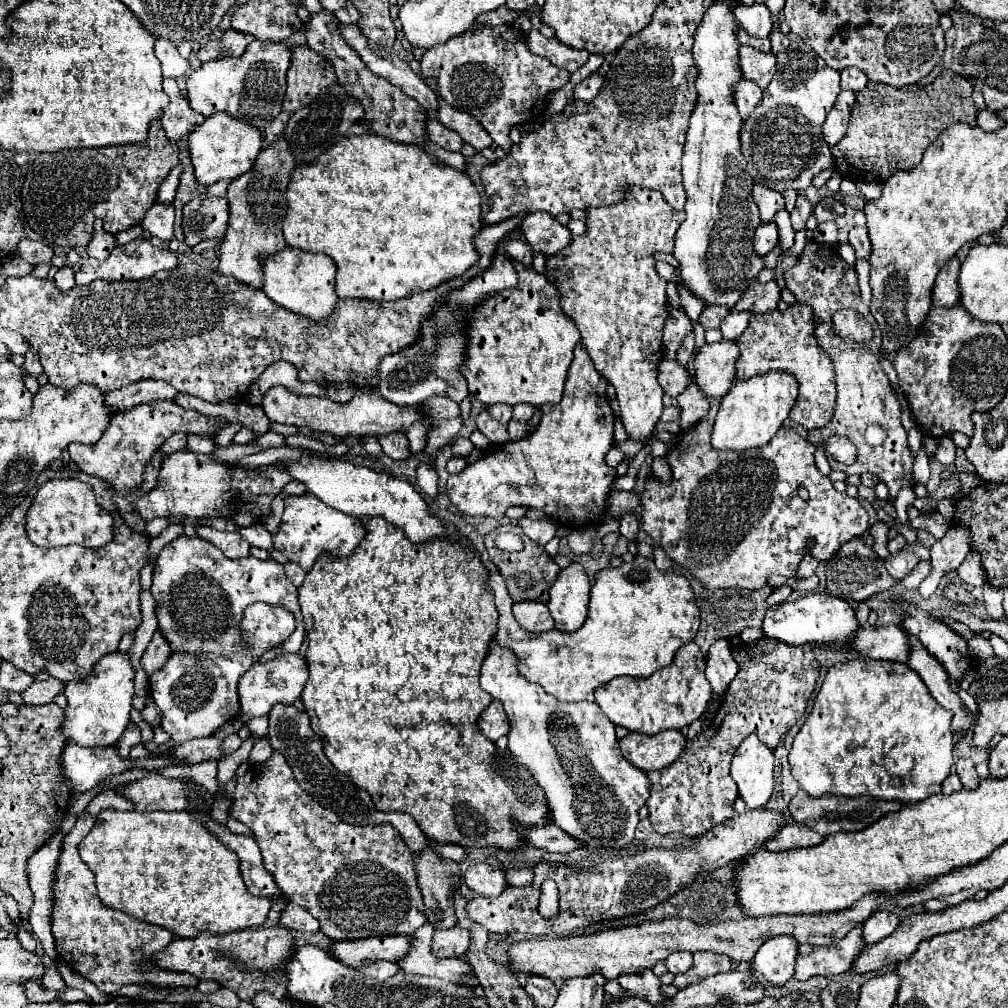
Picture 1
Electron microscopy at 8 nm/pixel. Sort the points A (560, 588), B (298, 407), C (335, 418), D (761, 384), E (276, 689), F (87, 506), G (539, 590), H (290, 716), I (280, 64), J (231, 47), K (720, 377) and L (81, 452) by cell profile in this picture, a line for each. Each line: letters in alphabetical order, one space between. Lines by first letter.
A
B C
D
E
F
G
H
I
J
K
L

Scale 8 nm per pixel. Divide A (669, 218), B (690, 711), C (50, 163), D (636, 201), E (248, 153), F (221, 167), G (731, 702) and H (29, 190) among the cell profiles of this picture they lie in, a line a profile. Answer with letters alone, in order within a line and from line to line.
A D
B
C H
E F
G

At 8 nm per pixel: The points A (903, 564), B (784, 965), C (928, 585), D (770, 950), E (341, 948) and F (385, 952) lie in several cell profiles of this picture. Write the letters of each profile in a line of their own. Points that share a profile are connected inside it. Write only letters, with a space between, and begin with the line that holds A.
A
B D
C
E F

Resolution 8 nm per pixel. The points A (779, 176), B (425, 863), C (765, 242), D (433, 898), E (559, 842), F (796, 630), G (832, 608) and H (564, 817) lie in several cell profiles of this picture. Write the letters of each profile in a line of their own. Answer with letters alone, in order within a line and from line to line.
A
B D
C
E
F G
H

